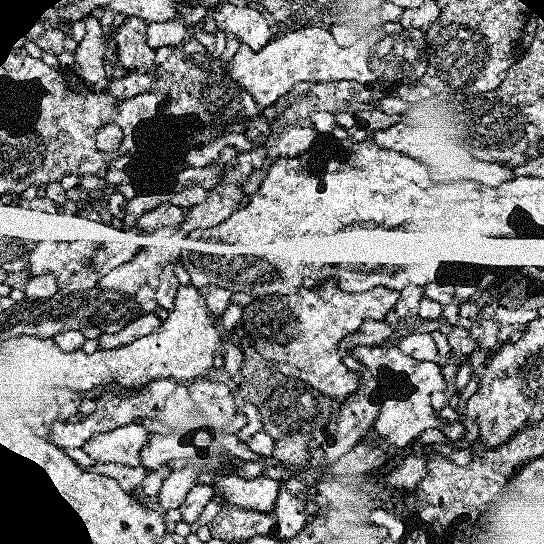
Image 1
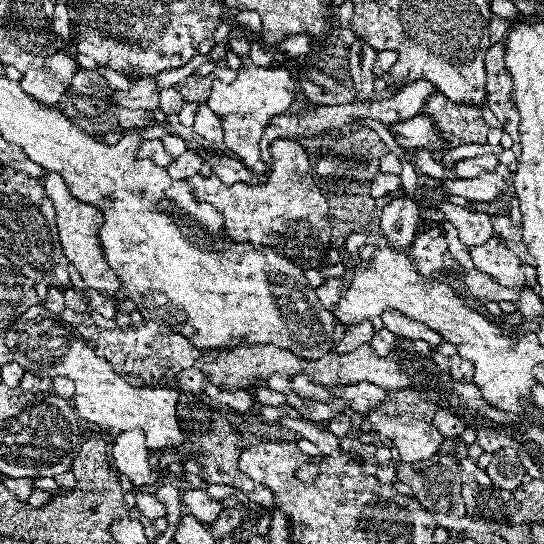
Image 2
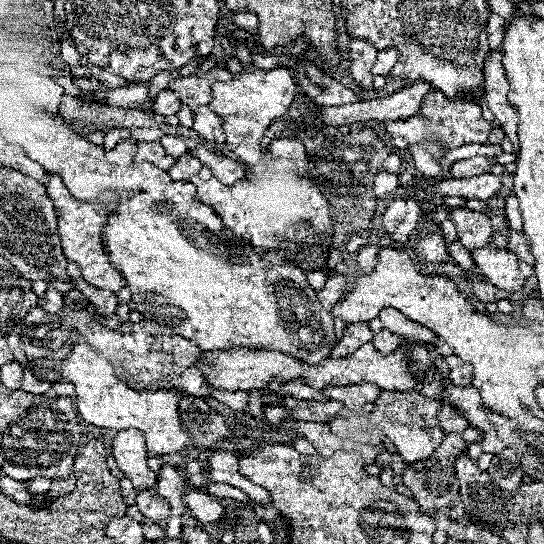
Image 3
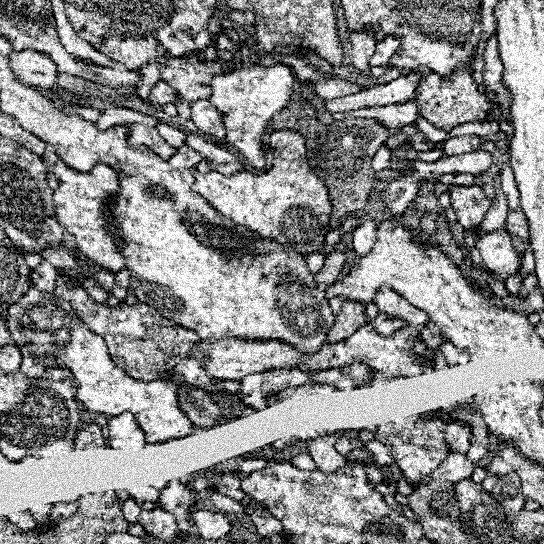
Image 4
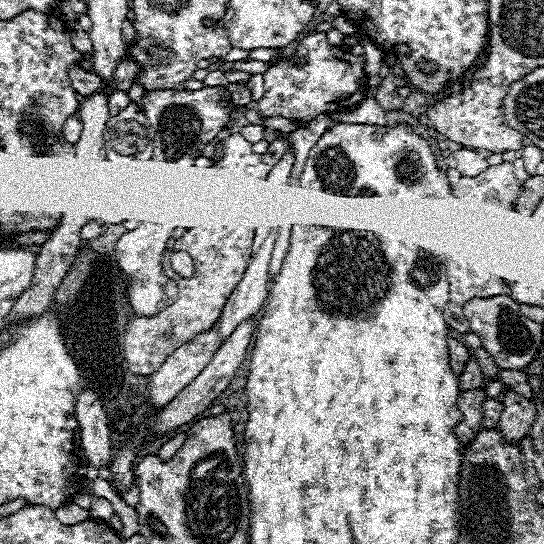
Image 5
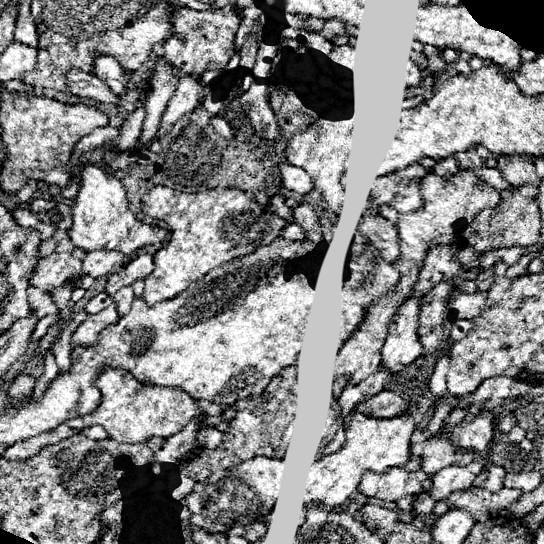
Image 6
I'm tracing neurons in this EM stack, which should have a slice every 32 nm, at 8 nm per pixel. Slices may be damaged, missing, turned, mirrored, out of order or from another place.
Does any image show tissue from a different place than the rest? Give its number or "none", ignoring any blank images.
5

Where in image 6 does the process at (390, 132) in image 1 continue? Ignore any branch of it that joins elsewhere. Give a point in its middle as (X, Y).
(132, 411)

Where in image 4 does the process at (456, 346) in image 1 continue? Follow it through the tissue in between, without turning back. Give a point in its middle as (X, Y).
(164, 93)

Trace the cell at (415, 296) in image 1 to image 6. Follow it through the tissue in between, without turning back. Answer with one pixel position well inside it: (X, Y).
(126, 298)

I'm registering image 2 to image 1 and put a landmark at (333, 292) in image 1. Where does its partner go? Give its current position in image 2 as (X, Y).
(233, 223)

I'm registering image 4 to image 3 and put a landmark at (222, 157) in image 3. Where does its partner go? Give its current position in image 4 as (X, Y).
(221, 150)

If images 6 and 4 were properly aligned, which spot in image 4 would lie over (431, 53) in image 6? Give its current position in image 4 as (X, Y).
(530, 282)

